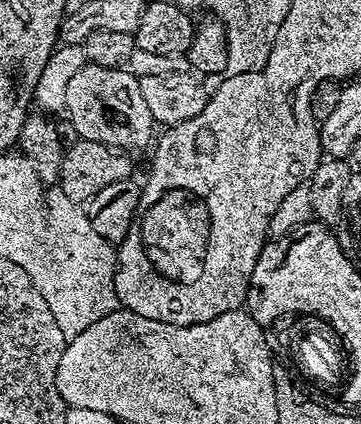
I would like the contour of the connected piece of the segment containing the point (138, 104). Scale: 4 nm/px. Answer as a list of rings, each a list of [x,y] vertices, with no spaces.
[[[87,63],[70,80],[64,105],[65,116],[80,139],[118,147],[128,153],[135,153],[138,147],[152,146],[157,131],[156,121],[145,105],[138,78],[126,69],[105,69],[101,65]]]

